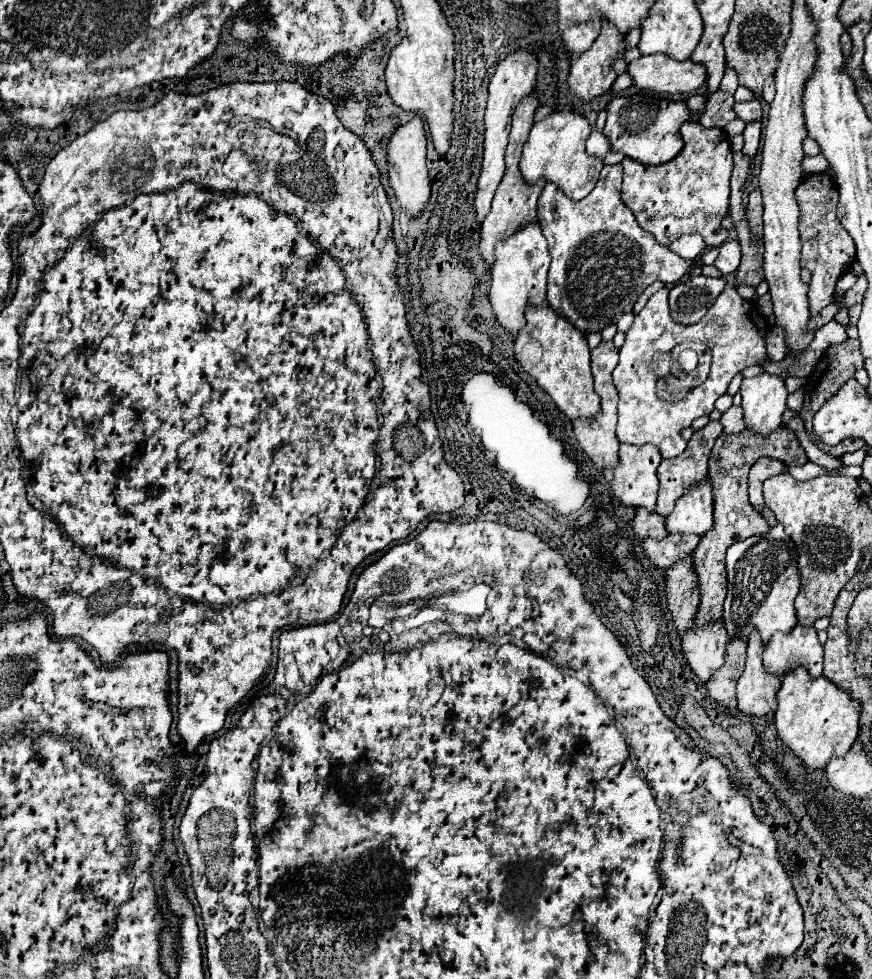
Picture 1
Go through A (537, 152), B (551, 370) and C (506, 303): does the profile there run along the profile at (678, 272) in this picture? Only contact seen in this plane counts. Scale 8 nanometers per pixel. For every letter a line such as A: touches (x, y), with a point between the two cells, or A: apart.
A: touches (568, 196)
B: touches (565, 319)
C: touches (550, 260)

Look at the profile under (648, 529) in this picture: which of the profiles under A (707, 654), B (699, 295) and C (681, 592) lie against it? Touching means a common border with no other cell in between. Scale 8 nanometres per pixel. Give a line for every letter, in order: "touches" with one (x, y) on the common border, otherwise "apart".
A: apart
B: apart
C: apart

